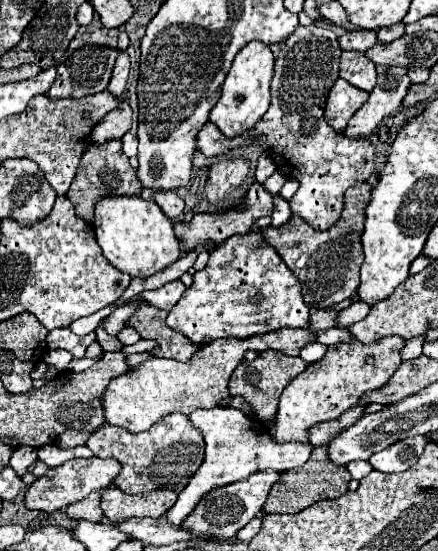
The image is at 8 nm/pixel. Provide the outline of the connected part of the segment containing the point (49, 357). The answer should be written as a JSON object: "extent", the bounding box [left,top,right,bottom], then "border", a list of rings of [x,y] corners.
{"extent":[44,350,72,370],"border":[[[48,350],[44,356],[44,362],[54,366],[56,370],[68,370],[70,360],[72,360],[72,354],[66,350]]]}

